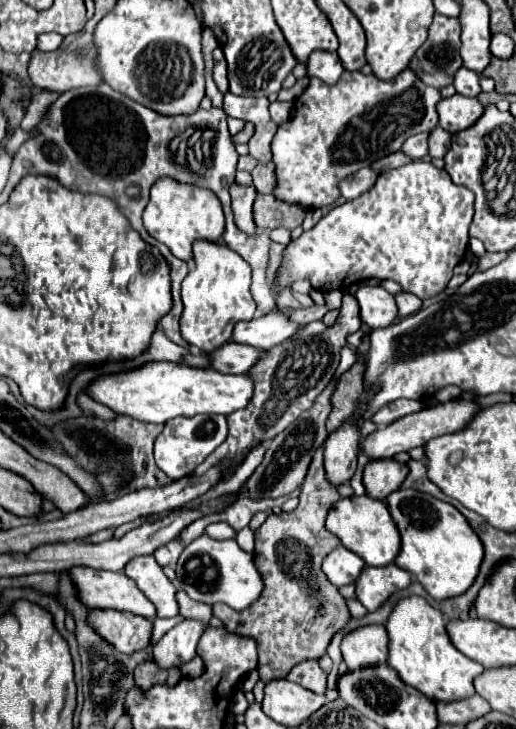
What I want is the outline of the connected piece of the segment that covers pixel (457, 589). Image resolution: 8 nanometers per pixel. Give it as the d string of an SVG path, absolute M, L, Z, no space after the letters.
M397 489L385 499L389 513L401 533L401 553L395 563L417 577L433 599L463 595L481 567L485 547L467 519L449 503L415 489Z

